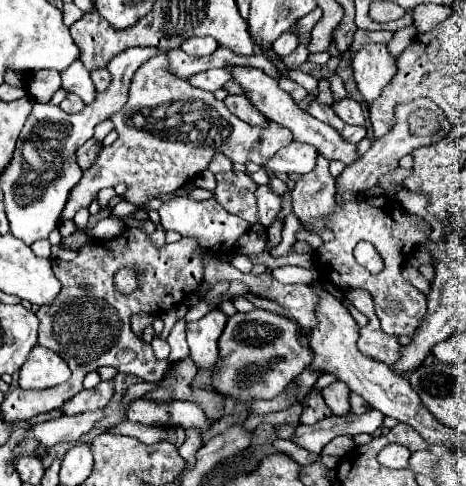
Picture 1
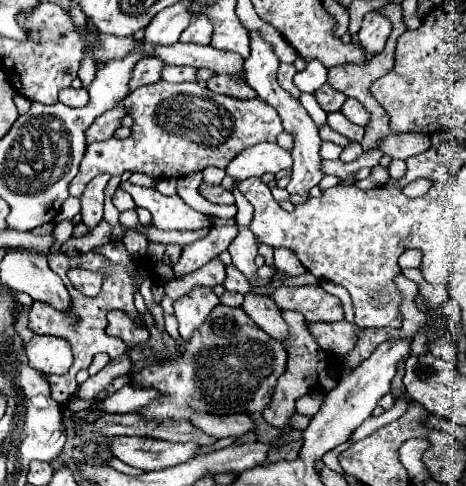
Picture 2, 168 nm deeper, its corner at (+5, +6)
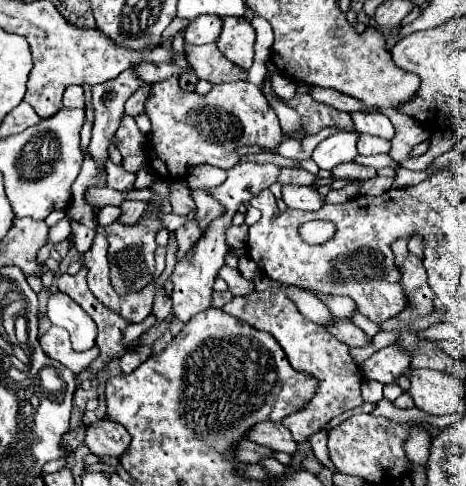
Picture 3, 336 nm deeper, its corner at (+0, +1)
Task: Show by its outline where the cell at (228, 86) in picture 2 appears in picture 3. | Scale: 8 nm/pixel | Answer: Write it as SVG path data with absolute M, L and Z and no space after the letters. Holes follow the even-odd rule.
M215 43L213 45L183 45L183 47L185 47L185 53L189 53L187 63L199 79L207 79L209 83L227 83L227 81L247 79L247 71L227 61Z

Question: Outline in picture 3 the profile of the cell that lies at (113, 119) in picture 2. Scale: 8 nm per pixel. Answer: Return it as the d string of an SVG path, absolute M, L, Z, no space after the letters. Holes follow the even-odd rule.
M149 83L141 85L141 89L137 89L137 93L133 93L133 95L125 101L125 111L131 113L133 117L139 115L139 113L143 113L143 109L145 109L145 101L147 101L147 97L149 97L149 89L151 89Z

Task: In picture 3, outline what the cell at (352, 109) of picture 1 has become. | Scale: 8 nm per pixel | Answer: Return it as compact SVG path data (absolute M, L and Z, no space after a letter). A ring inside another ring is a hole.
M355 111L355 113L351 113L351 119L355 123L355 131L359 131L359 133L375 135L375 137L381 137L381 139L393 139L393 133L395 133L393 125L381 113Z

